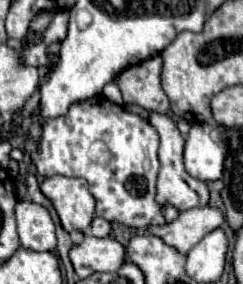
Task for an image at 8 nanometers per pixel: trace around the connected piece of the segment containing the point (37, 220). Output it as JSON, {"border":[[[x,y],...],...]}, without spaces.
{"border":[[[20,200],[16,204],[16,220],[22,248],[34,252],[52,252],[56,248],[54,222],[44,206]]]}

